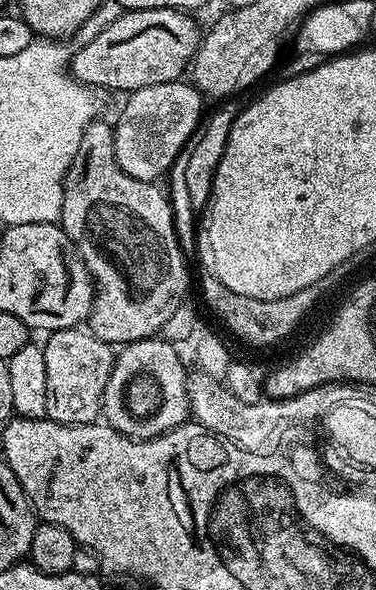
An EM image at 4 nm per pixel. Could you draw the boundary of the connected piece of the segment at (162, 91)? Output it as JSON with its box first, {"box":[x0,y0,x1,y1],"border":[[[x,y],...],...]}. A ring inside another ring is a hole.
{"box":[114,80,205,183],"border":[[[188,80],[150,84],[150,88],[131,91],[127,98],[128,103],[120,110],[120,119],[114,122],[116,159],[122,170],[130,176],[143,182],[155,183],[160,180],[156,178],[162,177],[175,164],[176,157],[178,162],[182,151],[197,133],[202,122],[200,109],[205,99]]]}

